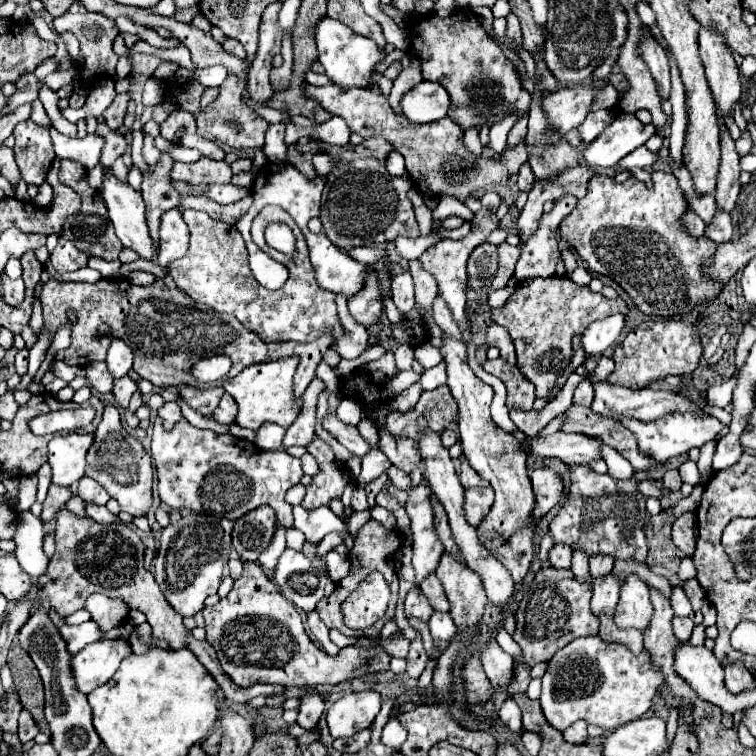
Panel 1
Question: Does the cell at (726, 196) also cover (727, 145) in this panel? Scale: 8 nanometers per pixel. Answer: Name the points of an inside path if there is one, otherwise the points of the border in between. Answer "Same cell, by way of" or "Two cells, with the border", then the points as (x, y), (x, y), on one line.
Same cell, by way of (728, 171)

